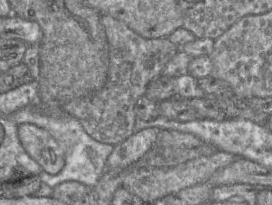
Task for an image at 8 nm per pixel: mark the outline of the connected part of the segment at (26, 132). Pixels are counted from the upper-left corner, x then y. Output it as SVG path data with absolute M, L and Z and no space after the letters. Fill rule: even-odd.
M30 123L20 124L18 138L27 154L43 171L56 175L63 169L64 149L47 130Z

